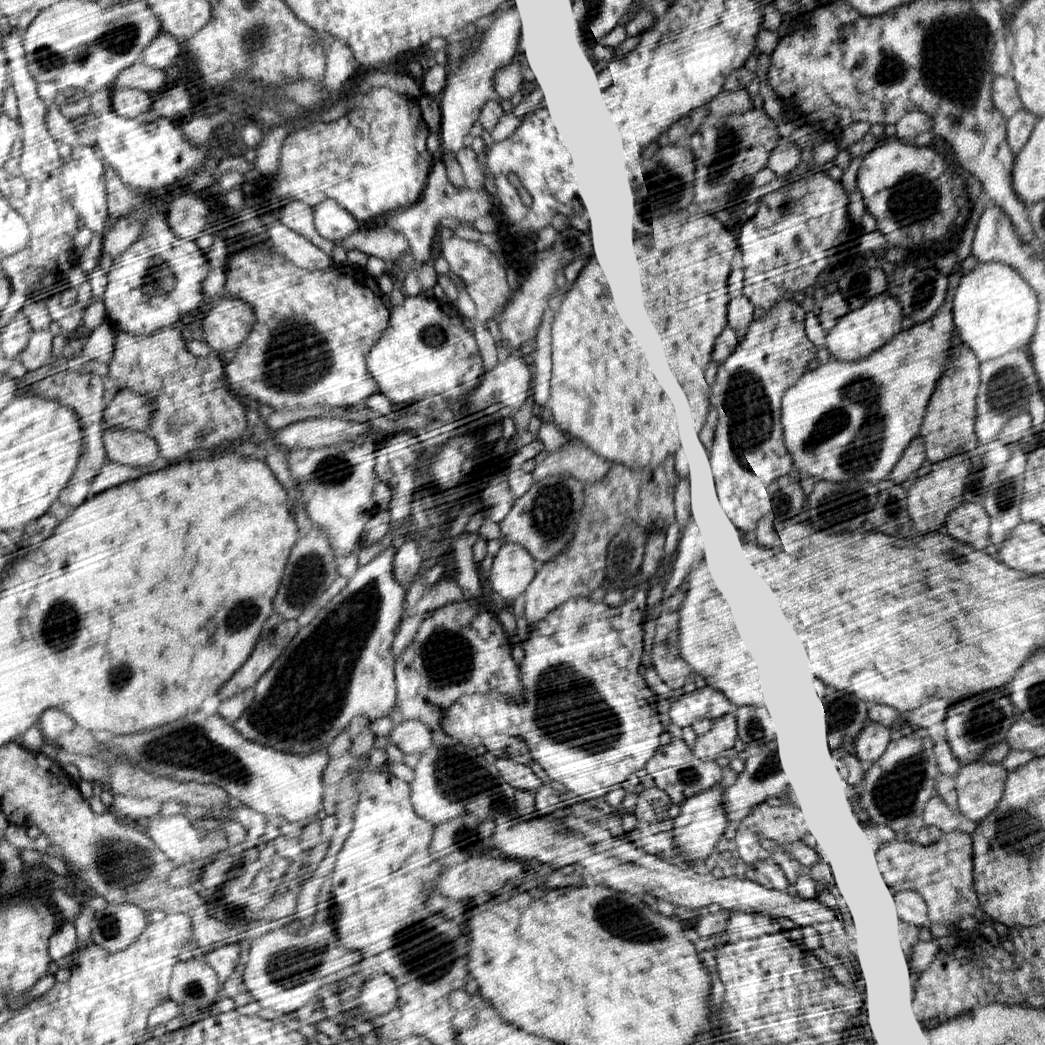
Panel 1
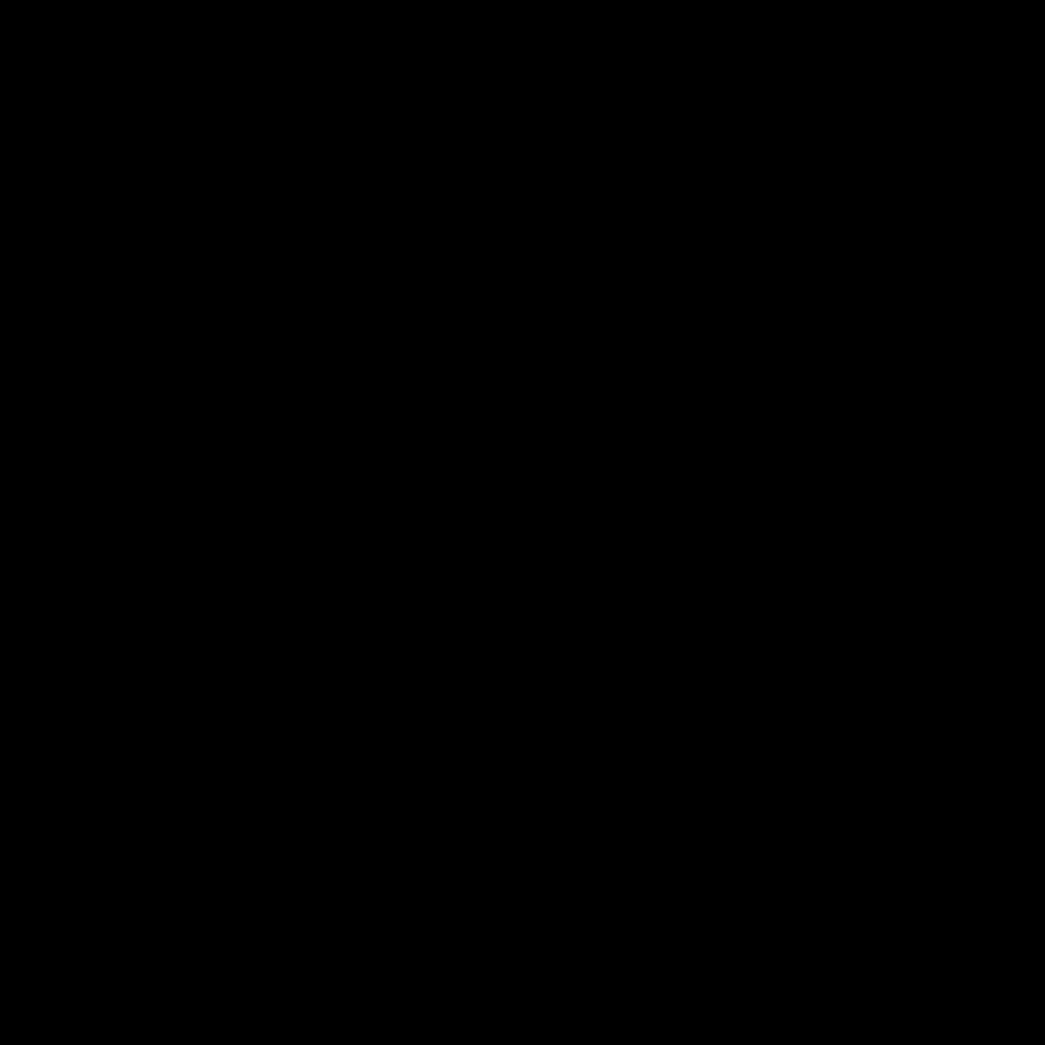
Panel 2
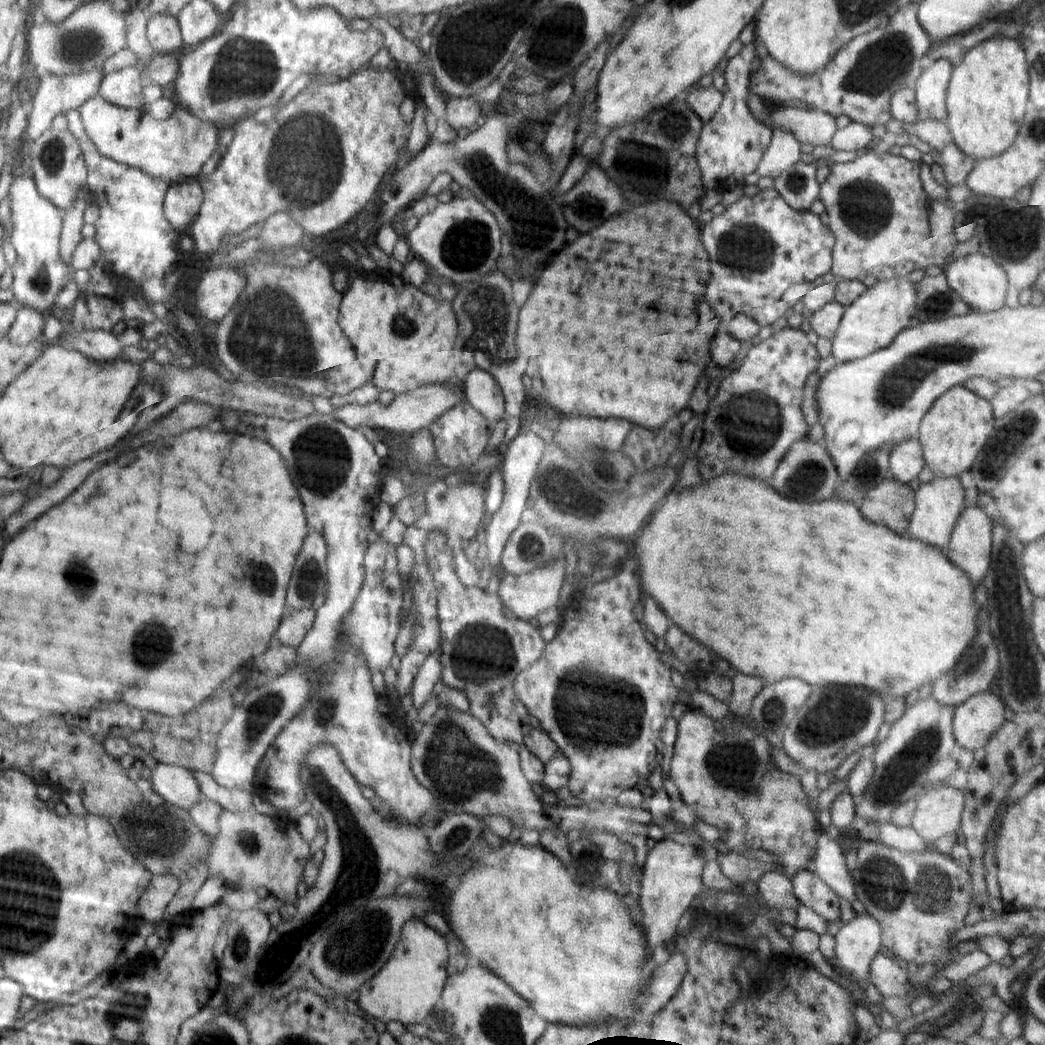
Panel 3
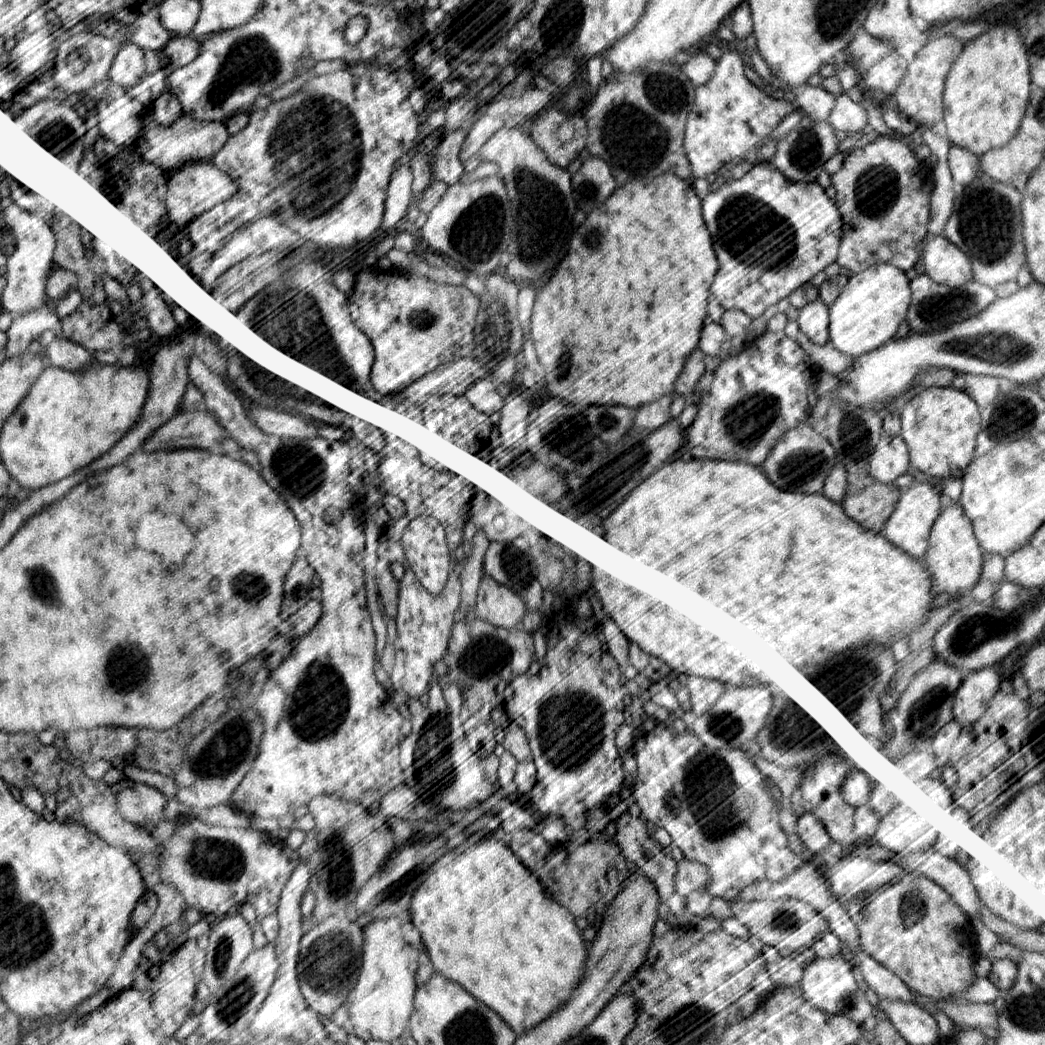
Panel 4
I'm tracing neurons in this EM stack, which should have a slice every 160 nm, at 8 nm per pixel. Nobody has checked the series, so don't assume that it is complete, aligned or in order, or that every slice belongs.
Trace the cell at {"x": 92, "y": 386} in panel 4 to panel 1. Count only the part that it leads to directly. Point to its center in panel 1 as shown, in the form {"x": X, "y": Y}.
{"x": 23, "y": 458}

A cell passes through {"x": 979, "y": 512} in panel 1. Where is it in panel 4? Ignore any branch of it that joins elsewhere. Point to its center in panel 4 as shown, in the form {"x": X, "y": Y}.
{"x": 954, "y": 559}

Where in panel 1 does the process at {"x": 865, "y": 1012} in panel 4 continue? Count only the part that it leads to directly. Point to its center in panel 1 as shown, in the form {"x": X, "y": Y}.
{"x": 910, "y": 907}

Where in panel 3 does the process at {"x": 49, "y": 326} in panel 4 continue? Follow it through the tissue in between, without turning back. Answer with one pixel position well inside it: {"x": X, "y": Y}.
{"x": 30, "y": 324}

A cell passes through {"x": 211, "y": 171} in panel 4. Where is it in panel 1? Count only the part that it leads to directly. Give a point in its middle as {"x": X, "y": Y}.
{"x": 187, "y": 215}

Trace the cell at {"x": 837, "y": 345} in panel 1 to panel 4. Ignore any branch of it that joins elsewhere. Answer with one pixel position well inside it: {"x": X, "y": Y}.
{"x": 867, "y": 315}

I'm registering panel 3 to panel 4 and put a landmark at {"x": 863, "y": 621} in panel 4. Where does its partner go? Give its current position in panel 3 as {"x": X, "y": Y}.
{"x": 880, "y": 635}

